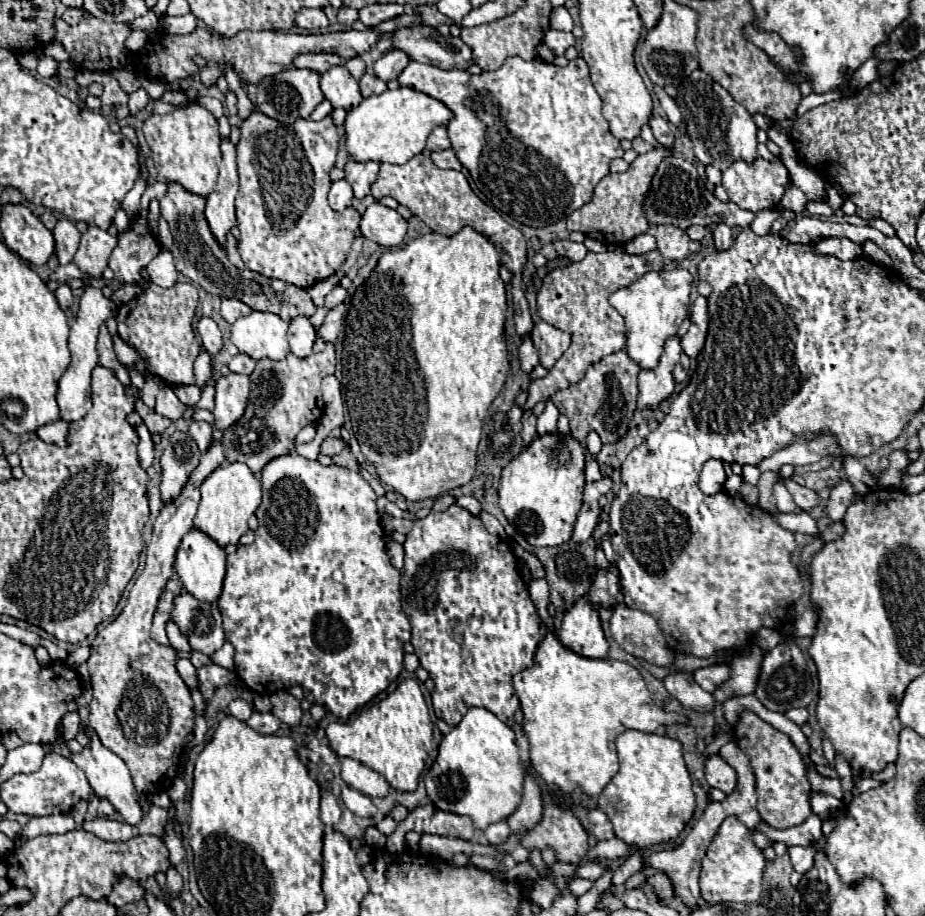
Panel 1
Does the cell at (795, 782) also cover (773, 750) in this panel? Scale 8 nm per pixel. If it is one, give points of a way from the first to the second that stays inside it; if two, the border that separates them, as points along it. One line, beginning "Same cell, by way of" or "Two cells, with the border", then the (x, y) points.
Same cell, by way of (798, 776)

